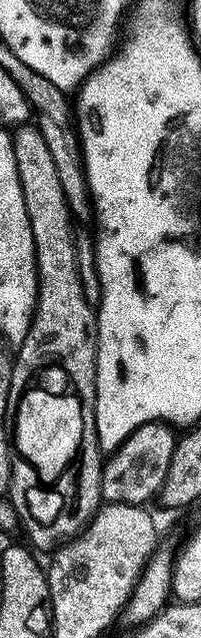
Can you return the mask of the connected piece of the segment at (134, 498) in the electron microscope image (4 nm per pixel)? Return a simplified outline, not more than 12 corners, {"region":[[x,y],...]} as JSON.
{"region":[[167,424],[135,430],[105,460],[102,497],[156,501],[175,458]]}

